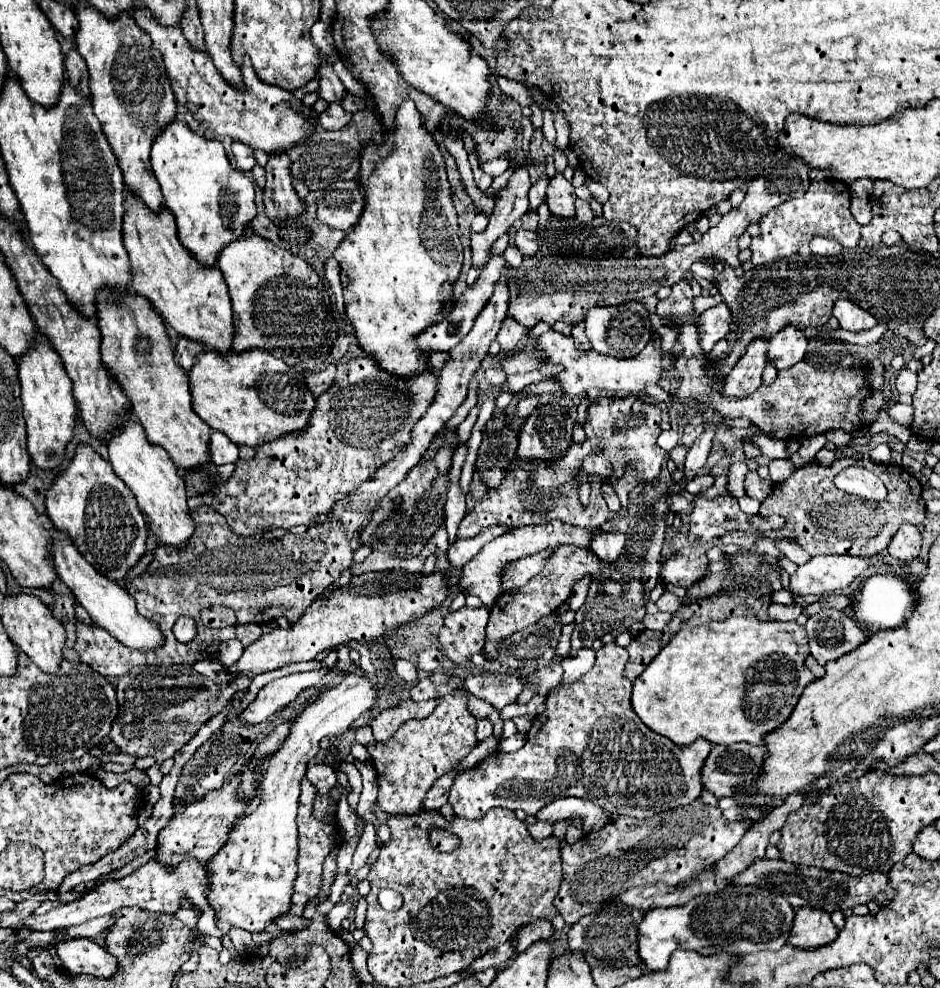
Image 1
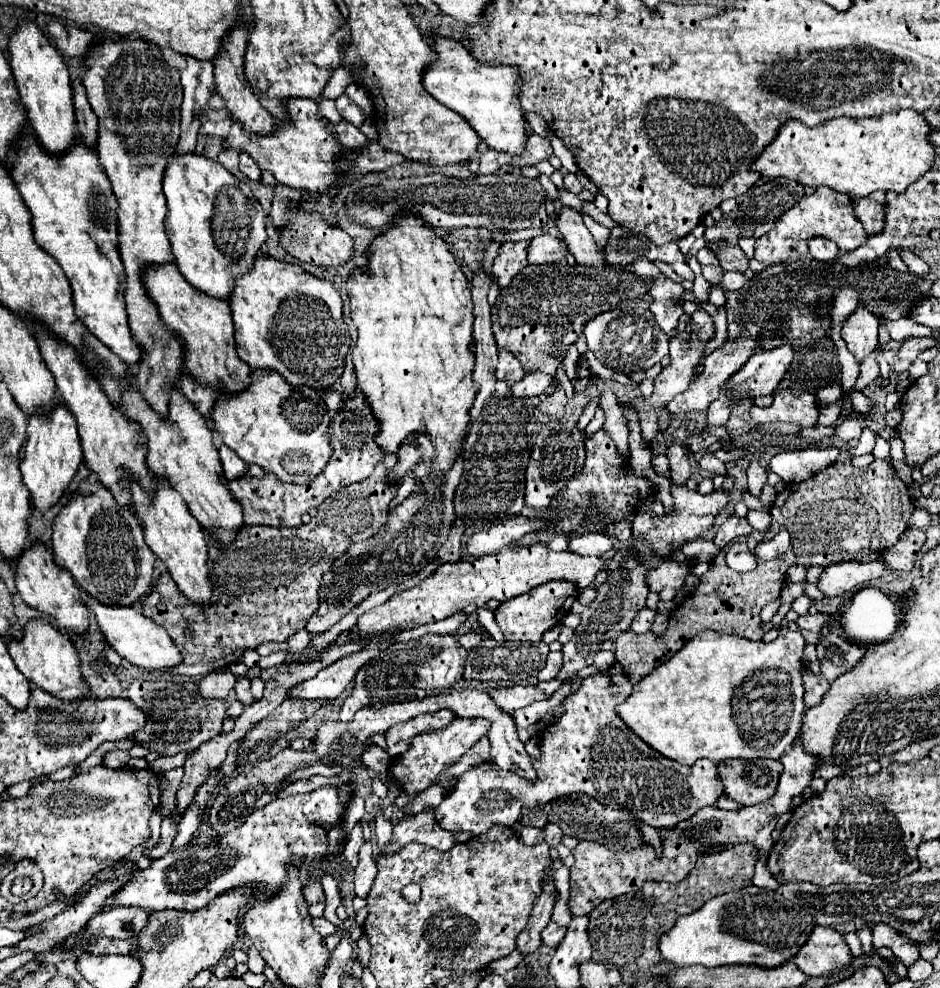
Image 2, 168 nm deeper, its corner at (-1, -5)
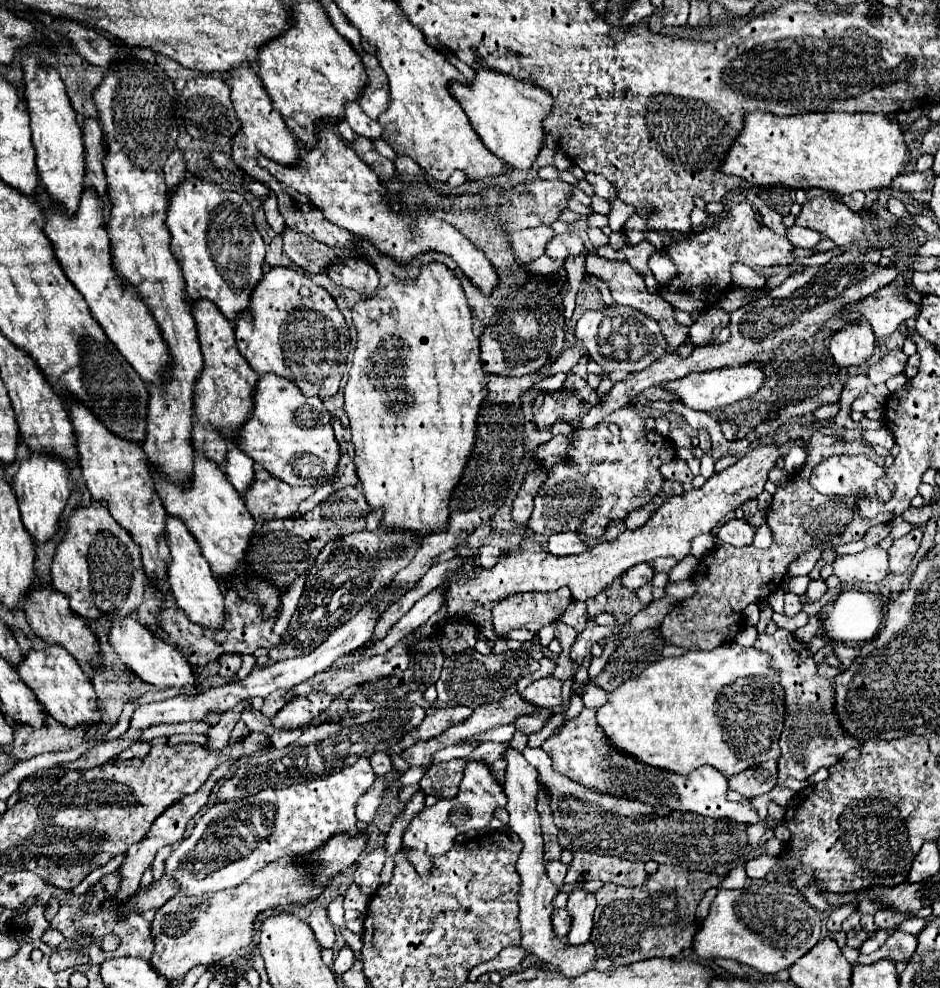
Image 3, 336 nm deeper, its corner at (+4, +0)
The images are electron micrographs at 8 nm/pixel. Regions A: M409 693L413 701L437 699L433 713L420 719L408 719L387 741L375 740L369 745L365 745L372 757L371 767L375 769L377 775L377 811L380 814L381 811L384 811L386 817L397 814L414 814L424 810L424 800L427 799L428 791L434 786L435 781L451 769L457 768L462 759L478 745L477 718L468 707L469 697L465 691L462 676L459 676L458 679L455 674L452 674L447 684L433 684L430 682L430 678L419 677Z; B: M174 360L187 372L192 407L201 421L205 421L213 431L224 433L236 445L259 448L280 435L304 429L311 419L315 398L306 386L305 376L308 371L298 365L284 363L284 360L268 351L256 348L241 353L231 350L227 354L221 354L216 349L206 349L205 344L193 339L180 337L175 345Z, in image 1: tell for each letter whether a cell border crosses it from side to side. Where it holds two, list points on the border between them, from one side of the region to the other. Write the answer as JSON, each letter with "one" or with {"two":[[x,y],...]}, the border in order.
{"A":{"two":[[464,691],[458,687],[452,692],[439,695],[436,698]]},"B":{"two":[[206,349],[194,358],[187,372]]}}

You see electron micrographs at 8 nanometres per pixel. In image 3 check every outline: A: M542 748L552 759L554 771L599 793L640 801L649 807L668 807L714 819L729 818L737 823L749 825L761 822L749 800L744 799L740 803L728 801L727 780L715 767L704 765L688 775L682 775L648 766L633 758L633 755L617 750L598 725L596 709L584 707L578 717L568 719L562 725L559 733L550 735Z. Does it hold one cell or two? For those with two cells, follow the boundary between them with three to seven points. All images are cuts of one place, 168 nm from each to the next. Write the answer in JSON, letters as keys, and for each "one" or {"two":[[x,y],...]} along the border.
{"A":"one"}

